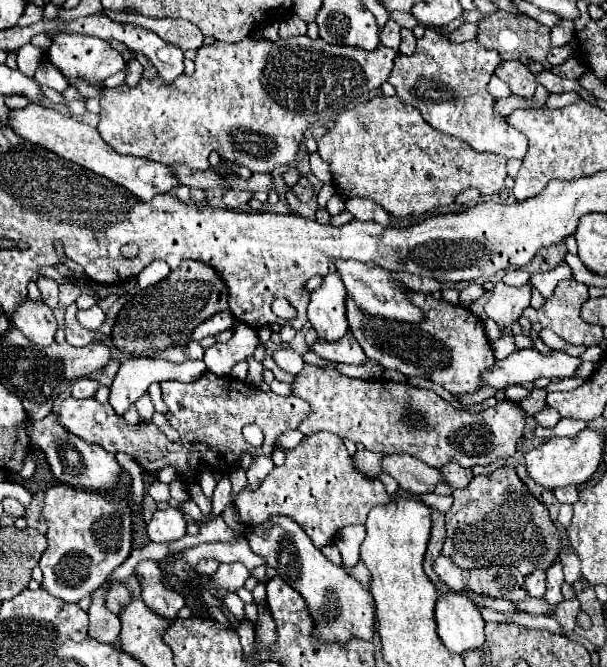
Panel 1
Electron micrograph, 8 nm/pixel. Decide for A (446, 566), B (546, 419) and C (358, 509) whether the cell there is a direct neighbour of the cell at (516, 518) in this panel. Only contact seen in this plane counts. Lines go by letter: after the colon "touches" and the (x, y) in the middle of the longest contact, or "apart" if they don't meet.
A: touches (452, 561)
B: apart
C: apart

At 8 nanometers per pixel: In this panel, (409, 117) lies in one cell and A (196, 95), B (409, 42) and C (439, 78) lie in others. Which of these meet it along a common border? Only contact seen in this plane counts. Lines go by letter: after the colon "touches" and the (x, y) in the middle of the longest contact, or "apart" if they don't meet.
A: touches (341, 110)
B: apart
C: touches (446, 133)

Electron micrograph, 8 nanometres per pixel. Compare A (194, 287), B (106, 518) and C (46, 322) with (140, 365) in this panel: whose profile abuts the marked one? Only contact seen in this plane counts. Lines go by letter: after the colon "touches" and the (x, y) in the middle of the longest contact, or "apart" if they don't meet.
A: touches (141, 356)
B: apart
C: apart

